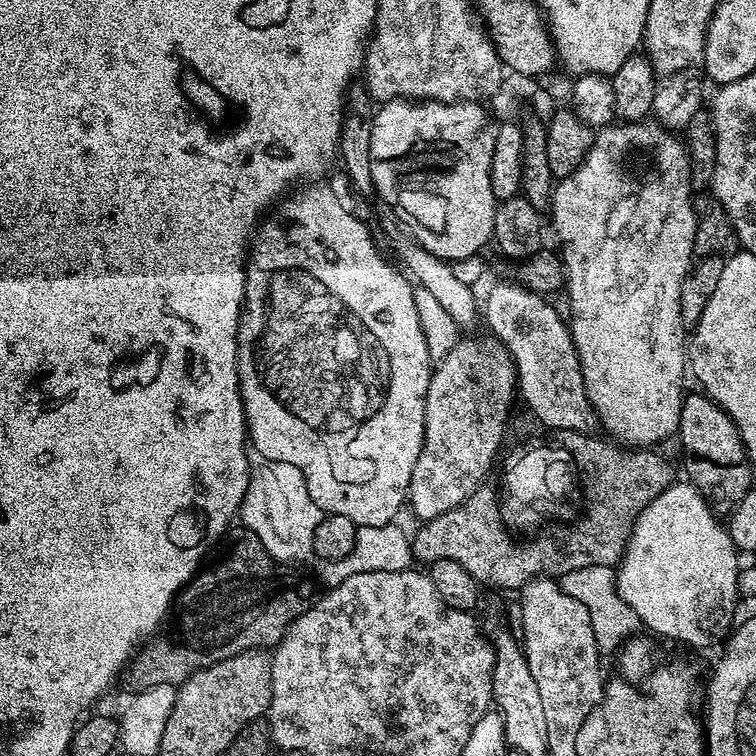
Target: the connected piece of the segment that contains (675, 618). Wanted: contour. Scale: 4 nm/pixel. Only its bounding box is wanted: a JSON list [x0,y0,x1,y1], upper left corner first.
[616,482,740,648]

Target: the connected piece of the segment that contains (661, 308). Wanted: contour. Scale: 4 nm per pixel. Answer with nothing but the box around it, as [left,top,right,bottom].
[550,122,698,449]

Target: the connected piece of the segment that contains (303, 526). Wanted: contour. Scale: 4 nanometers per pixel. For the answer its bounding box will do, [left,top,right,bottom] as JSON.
[238,459,322,566]

